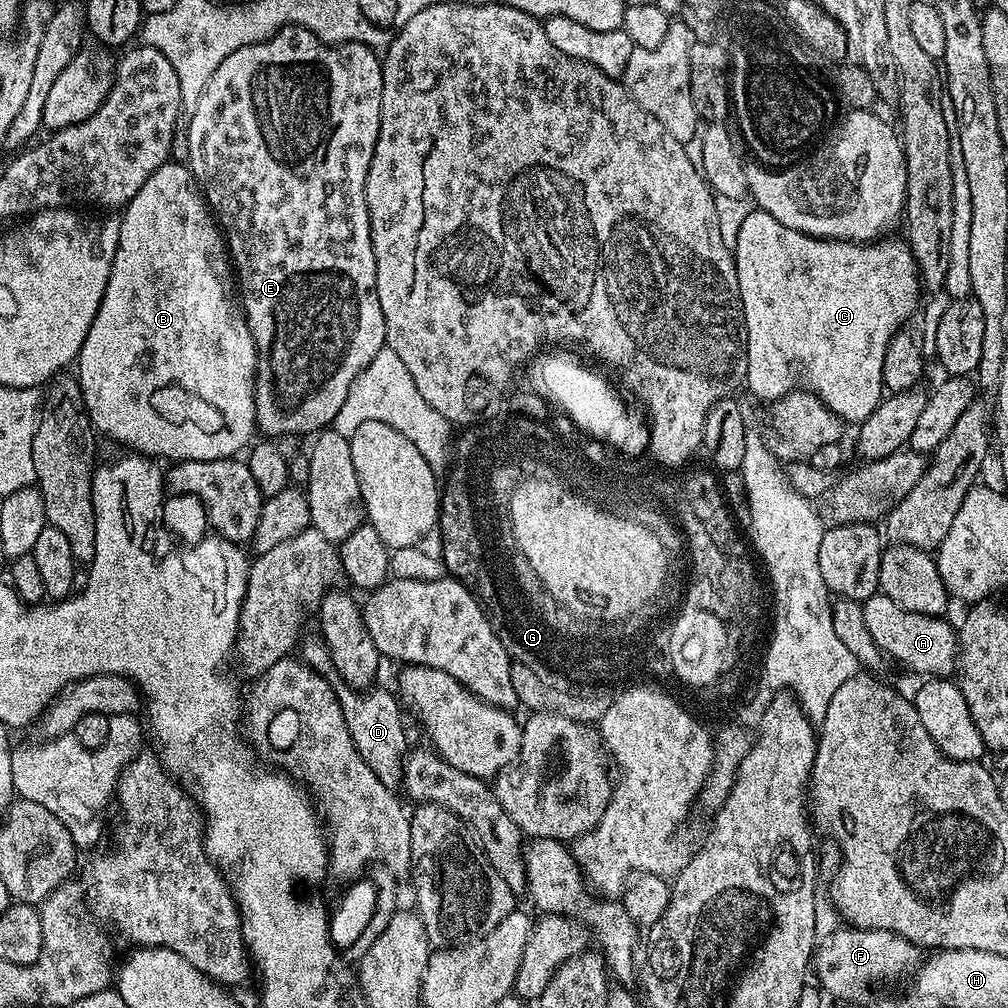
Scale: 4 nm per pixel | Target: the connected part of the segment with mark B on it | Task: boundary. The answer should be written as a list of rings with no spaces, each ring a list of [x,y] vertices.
[[[175,162],[164,164],[158,170],[154,170],[154,174],[150,174],[150,178],[142,186],[142,190],[138,190],[138,194],[134,194],[132,201],[123,209],[122,215],[120,216],[118,250],[114,254],[110,278],[106,282],[106,294],[102,294],[102,302],[98,306],[98,314],[94,314],[94,322],[86,334],[86,342],[82,346],[82,350],[78,357],[78,365],[80,364],[80,372],[78,371],[80,389],[84,395],[84,405],[88,411],[88,416],[92,419],[93,429],[100,434],[105,432],[110,439],[117,440],[120,444],[125,444],[125,446],[128,447],[125,449],[131,450],[133,453],[143,454],[149,458],[161,458],[160,456],[165,456],[168,462],[179,462],[182,460],[226,460],[235,457],[237,454],[243,453],[245,449],[253,443],[254,437],[252,437],[252,435],[257,435],[258,432],[256,427],[256,407],[254,406],[254,390],[256,389],[256,343],[250,334],[247,316],[244,315],[243,311],[241,311],[237,305],[236,308],[232,305],[232,296],[234,300],[234,280],[230,275],[230,260],[226,255],[226,241],[200,188],[196,185],[195,178],[192,177],[191,168],[184,162],[180,162],[180,164],[175,164]]]

